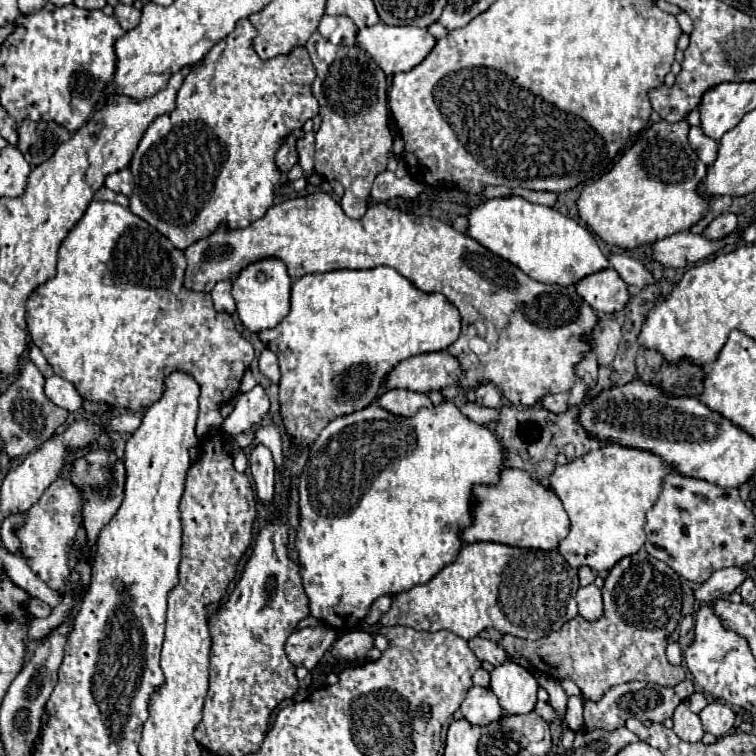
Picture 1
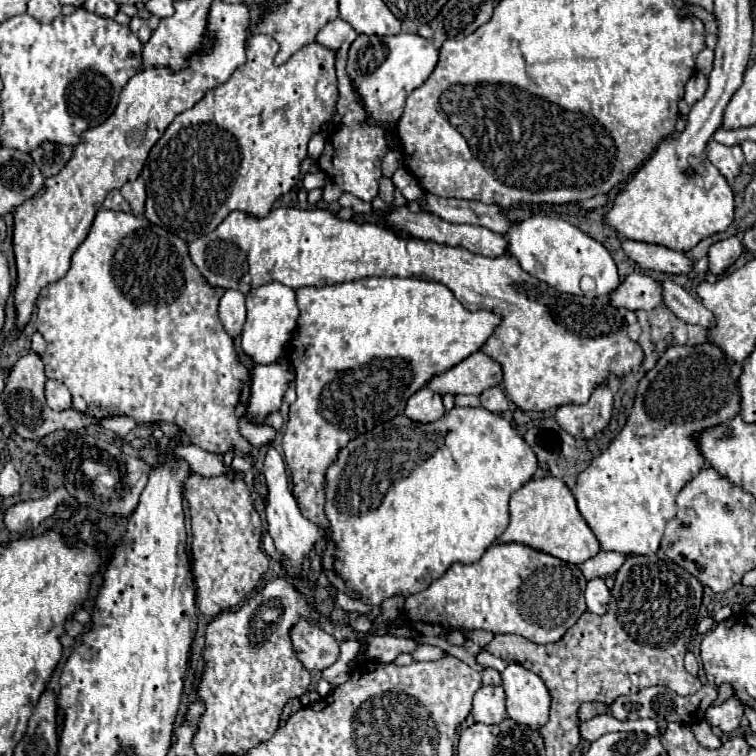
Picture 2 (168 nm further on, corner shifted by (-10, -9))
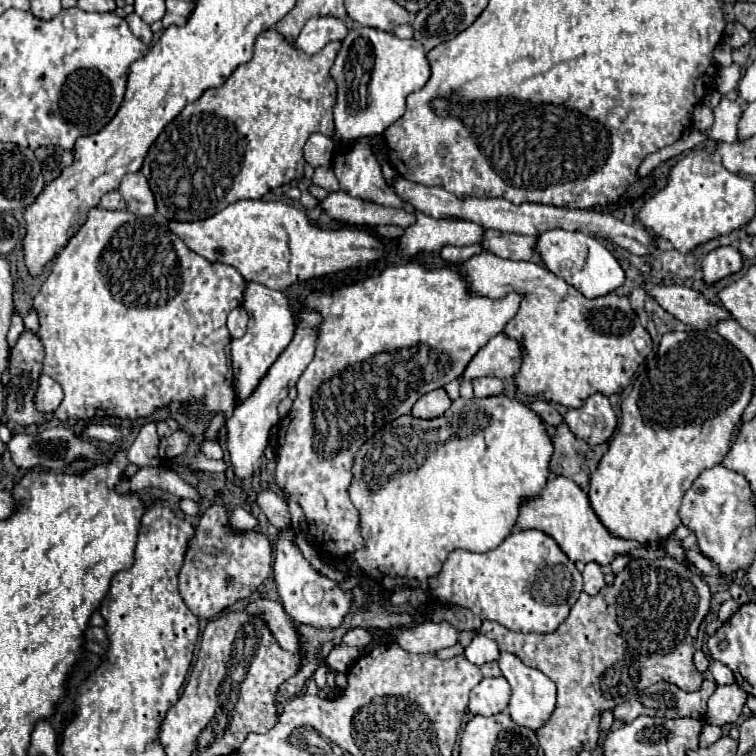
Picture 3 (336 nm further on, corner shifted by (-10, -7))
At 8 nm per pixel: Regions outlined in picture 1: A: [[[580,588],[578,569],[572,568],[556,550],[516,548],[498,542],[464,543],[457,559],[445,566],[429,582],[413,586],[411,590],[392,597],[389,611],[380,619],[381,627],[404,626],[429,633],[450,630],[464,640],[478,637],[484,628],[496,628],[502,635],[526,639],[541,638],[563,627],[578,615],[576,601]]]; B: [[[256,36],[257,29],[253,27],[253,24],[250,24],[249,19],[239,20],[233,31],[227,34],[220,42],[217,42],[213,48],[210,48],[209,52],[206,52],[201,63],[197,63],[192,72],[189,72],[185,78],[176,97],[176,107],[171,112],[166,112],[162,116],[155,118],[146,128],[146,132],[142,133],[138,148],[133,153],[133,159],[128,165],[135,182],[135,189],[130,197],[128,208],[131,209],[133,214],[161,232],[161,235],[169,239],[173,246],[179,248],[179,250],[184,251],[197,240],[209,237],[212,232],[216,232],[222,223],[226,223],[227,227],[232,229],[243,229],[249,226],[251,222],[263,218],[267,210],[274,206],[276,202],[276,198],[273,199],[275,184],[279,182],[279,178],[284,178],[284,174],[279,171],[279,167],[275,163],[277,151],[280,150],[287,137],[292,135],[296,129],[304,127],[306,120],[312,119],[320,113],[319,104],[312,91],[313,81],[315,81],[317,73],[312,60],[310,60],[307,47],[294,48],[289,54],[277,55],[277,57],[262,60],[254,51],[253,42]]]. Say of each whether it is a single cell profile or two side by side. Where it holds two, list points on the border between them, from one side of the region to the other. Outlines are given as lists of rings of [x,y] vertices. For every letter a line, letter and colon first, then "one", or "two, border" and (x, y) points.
A: one
B: one

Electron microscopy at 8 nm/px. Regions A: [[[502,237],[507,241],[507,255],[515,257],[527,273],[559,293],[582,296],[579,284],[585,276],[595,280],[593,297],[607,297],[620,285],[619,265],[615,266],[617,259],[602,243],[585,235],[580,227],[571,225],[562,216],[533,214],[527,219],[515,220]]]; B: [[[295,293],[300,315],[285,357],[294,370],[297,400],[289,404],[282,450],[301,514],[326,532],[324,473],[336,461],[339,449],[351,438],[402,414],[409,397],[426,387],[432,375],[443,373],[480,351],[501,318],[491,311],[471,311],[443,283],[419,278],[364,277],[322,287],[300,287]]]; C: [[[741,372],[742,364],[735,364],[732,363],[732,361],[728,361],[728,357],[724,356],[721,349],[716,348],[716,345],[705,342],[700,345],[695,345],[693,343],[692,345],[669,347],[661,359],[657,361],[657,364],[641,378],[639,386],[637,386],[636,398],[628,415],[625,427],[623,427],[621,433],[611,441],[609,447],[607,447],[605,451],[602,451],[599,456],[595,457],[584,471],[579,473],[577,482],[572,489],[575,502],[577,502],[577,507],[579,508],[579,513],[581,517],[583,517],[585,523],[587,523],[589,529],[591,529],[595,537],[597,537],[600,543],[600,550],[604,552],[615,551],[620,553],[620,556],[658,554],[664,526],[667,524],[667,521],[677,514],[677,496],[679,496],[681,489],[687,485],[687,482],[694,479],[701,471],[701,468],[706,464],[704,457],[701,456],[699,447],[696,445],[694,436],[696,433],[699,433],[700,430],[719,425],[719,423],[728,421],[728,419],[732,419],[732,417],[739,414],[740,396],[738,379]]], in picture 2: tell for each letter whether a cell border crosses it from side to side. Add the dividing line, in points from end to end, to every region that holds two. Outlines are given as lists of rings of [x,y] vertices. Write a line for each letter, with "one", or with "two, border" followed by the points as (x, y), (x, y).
A: one
B: one
C: one

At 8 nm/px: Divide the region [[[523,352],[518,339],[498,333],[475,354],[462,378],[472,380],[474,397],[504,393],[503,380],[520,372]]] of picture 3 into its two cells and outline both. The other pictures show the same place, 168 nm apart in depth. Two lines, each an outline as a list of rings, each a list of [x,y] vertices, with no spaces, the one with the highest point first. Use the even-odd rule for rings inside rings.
[[[498,333],[475,354],[469,362],[462,378],[469,380],[483,376],[495,376],[508,379],[520,372],[523,352],[518,339]]]
[[[483,376],[472,379],[474,397],[484,398],[504,393],[503,380],[495,376]]]

